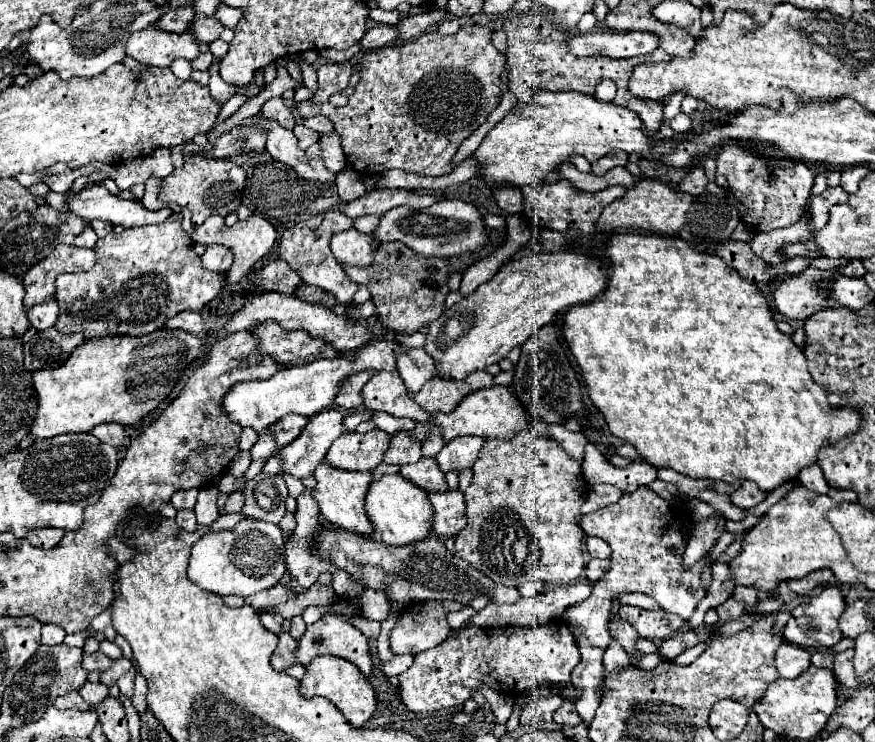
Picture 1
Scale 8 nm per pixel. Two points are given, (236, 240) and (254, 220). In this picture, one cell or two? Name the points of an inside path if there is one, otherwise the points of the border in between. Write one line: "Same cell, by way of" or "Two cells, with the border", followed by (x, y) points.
Same cell, by way of (247, 230)

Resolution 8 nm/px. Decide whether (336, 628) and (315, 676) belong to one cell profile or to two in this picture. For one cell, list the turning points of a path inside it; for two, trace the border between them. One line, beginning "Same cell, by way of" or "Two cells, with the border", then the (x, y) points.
Two cells, with the border (306, 666), (316, 657), (334, 655), (334, 657), (341, 657), (356, 665), (368, 678)

